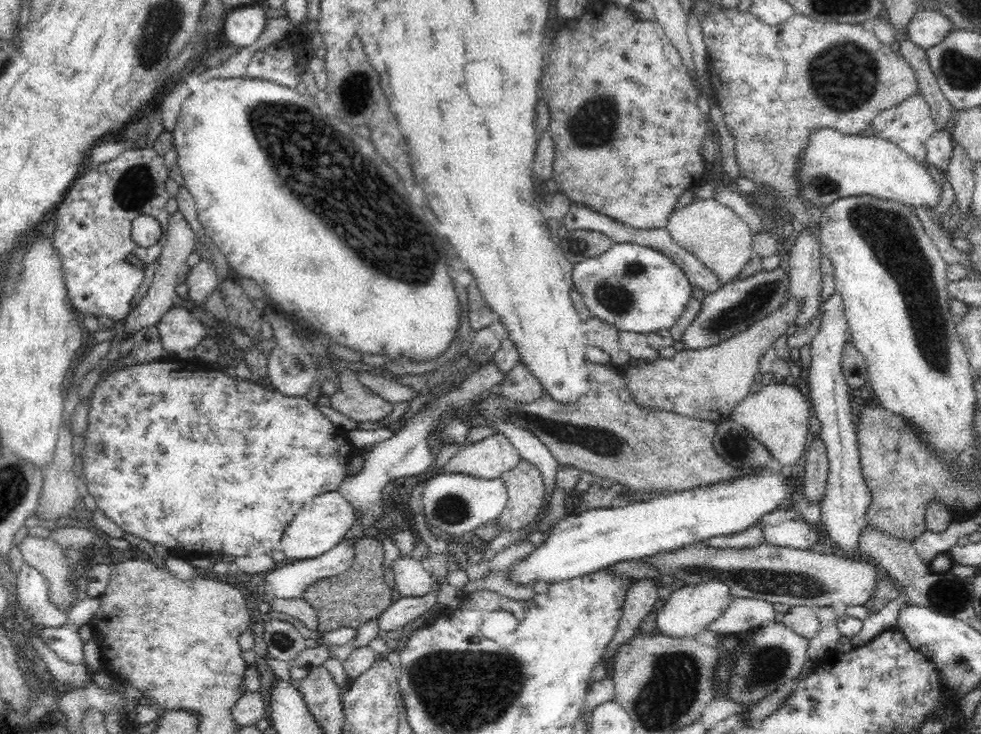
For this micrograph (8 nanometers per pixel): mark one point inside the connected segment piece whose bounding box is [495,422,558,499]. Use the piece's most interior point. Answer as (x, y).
(528, 447)

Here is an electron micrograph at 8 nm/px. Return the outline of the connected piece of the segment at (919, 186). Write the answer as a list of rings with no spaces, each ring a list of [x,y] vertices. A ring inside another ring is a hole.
[[[834,129],[812,130],[806,138],[806,146],[802,146],[802,152],[796,156],[796,181],[798,181],[798,197],[802,204],[827,207],[839,198],[875,196],[886,200],[897,200],[907,204],[916,211],[921,209],[932,210],[940,202],[940,188],[930,177],[926,167],[908,157],[902,149],[899,149],[884,139],[868,132],[860,135],[842,134]]]

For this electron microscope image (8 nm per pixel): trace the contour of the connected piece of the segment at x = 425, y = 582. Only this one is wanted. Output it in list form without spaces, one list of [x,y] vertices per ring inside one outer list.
[[[400,555],[392,562],[390,569],[402,597],[420,598],[431,591],[434,580],[423,570],[419,560]]]

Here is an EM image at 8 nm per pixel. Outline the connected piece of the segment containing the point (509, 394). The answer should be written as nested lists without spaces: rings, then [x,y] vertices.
[[[520,363],[503,378],[501,392],[508,400],[522,404],[530,404],[543,395],[538,379]]]

